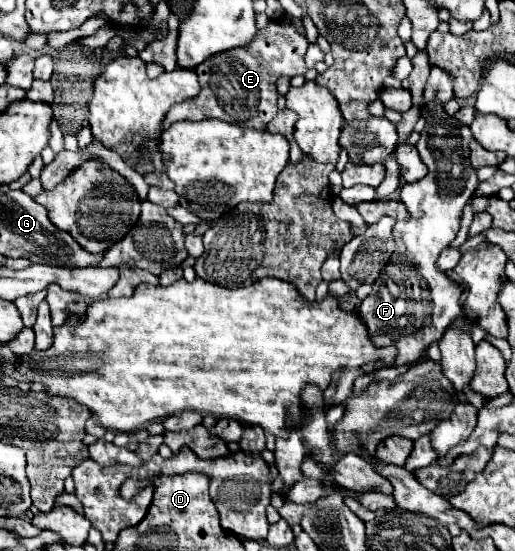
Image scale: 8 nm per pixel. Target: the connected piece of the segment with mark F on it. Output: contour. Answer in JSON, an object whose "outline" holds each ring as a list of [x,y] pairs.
{"outline":[[[438,104],[426,106],[422,110],[422,116],[426,118],[426,128],[422,130],[422,136],[420,136],[420,142],[416,144],[416,148],[422,156],[422,162],[426,162],[426,166],[428,166],[428,176],[422,178],[422,182],[402,186],[400,196],[410,212],[410,220],[396,222],[396,226],[394,226],[396,250],[390,256],[390,262],[386,262],[386,266],[382,268],[376,282],[372,284],[372,292],[360,306],[360,316],[364,318],[364,322],[368,326],[368,334],[370,334],[372,342],[376,346],[396,344],[396,348],[398,348],[396,366],[420,362],[424,352],[428,350],[428,346],[434,342],[440,342],[440,338],[444,336],[448,326],[462,314],[462,306],[458,300],[460,300],[460,294],[464,292],[464,286],[450,280],[438,268],[436,260],[438,260],[440,252],[446,250],[450,246],[450,242],[456,238],[458,228],[460,228],[460,212],[466,206],[466,202],[470,200],[470,196],[478,184],[476,172],[470,166],[470,158],[468,158],[468,154],[470,154],[468,144],[474,140],[470,134],[470,128],[466,124],[460,124],[454,116],[448,116],[444,112],[444,108]]]}

